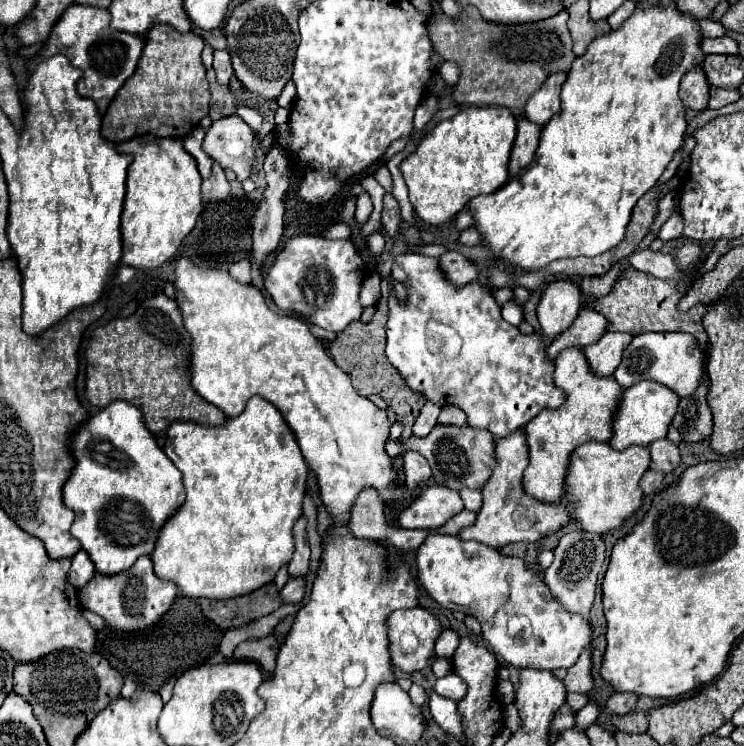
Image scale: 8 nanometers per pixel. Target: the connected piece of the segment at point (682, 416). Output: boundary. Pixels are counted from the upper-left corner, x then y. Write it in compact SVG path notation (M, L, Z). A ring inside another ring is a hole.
M700 383L696 395L680 401L680 411L672 421L672 427L680 431L682 441L698 443L710 437L712 433L712 415L706 405L706 383Z

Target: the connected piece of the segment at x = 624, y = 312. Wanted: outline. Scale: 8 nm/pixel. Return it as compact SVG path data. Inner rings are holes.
M630 267L621 278L617 279L614 289L606 297L587 298L584 304L588 308L600 311L608 319L610 323L608 331L626 331L632 335L640 335L648 331L684 331L694 335L700 347L706 347L708 335L702 327L702 317L704 317L704 311L708 311L708 305L696 305L688 313L680 313L678 311L680 297L682 293L672 283L664 279L656 279L648 273L642 273Z

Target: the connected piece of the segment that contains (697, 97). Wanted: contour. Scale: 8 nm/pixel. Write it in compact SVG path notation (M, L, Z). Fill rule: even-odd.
M694 67L690 73L684 75L680 83L680 99L688 109L696 113L708 109L708 91L710 91L710 85L706 81L702 67Z

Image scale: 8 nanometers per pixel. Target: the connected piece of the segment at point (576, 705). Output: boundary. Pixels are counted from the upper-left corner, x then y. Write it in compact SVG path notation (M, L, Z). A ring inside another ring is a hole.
M568 693L566 698L567 703L570 705L570 708L575 713L578 712L582 707L586 705L589 701L588 694L578 694L578 693Z

